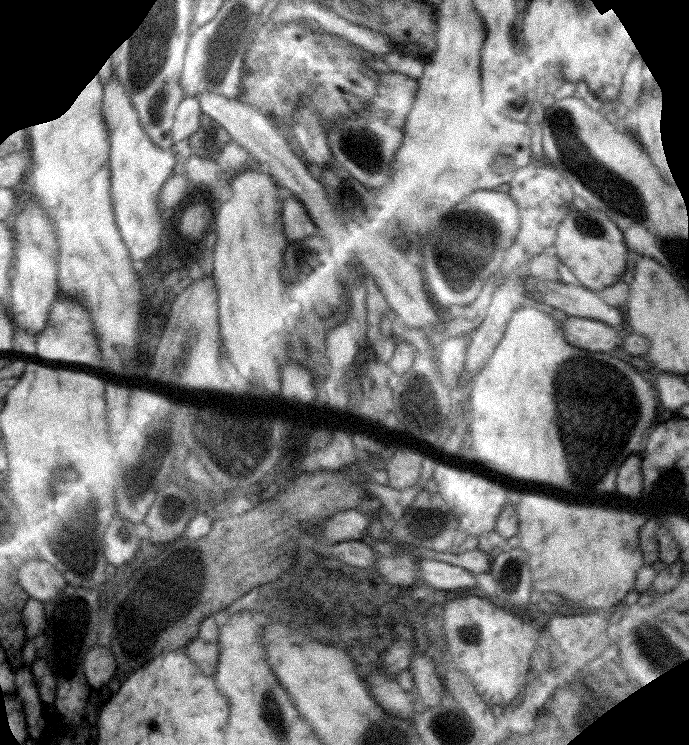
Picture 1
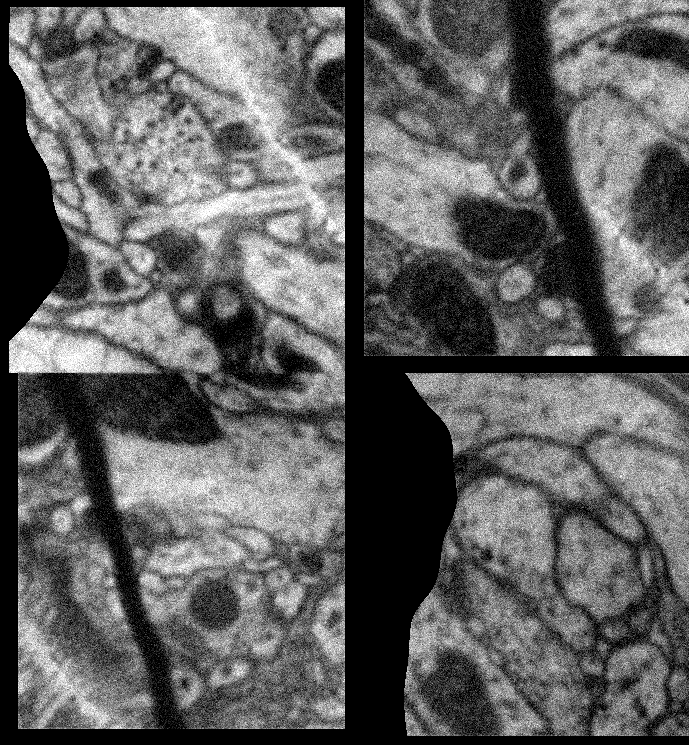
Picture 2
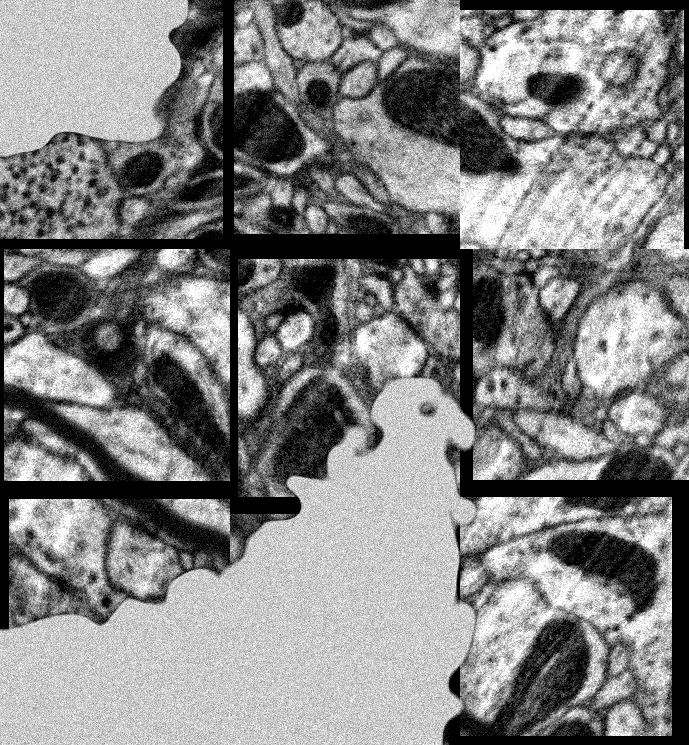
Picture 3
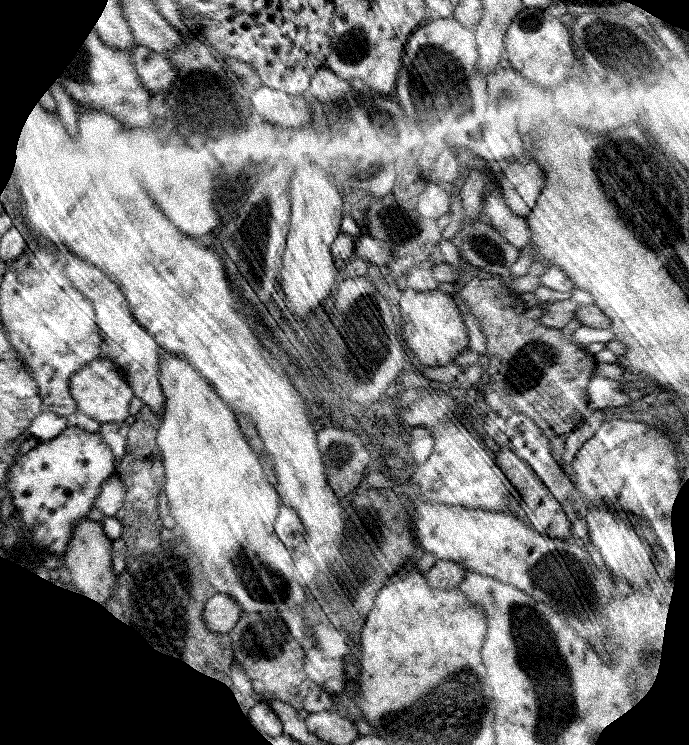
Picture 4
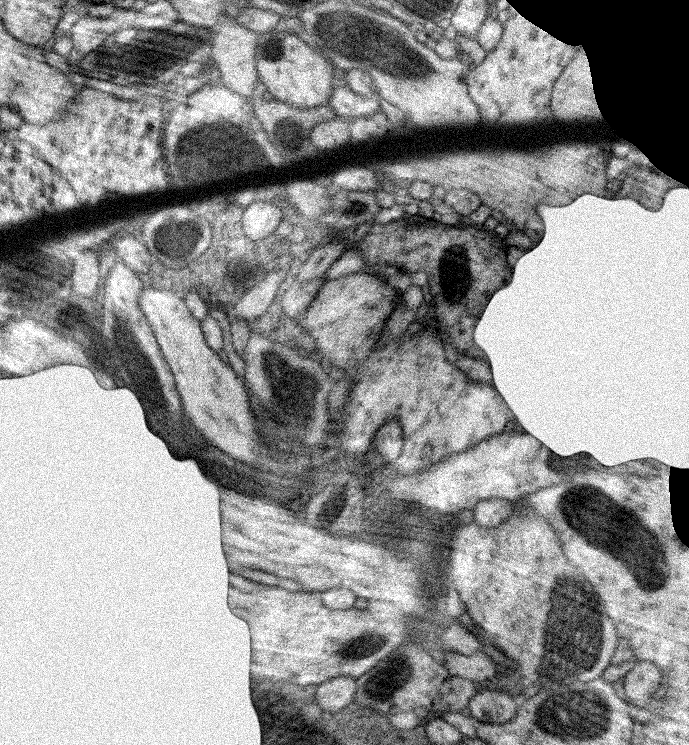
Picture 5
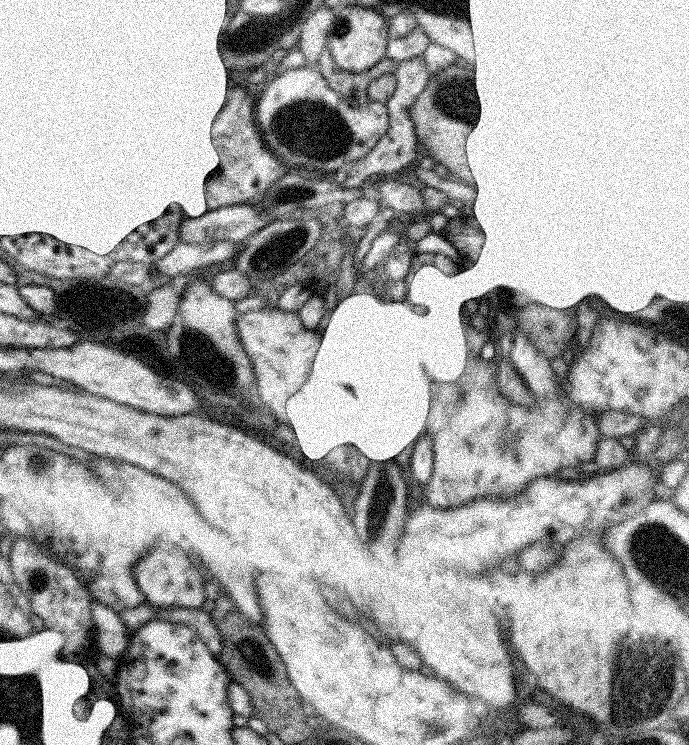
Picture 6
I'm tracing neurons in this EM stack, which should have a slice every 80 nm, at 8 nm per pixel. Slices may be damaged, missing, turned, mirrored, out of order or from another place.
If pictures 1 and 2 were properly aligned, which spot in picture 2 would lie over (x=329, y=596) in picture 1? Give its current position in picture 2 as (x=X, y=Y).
(x=260, y=714)

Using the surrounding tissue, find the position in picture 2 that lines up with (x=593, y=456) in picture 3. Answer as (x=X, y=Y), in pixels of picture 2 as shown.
(x=334, y=716)

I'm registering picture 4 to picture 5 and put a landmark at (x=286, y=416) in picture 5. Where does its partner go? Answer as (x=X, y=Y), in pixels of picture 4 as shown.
(x=356, y=338)

